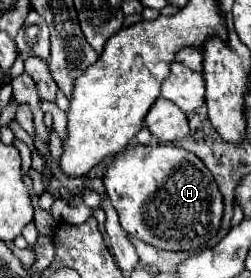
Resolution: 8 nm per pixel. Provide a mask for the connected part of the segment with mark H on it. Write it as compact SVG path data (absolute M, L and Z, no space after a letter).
M131 145L103 173L121 227L157 249L195 251L213 239L223 219L223 195L203 161L175 145Z

